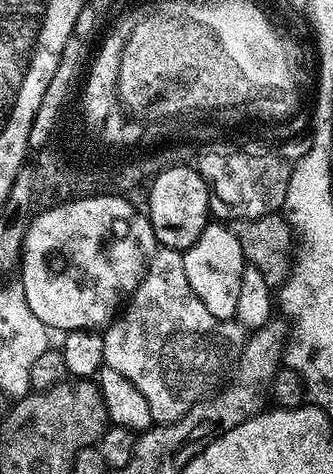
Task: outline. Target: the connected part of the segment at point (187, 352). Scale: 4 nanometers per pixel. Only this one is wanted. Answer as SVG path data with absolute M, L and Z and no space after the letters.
M160 246L148 261L148 270L138 288L118 316L109 321L103 336L104 365L114 368L114 372L122 372L122 376L146 396L153 423L163 424L186 416L186 412L217 385L216 377L239 359L246 330L235 320L210 316L206 304L194 296L194 288L190 288L190 280L186 280L183 253Z

